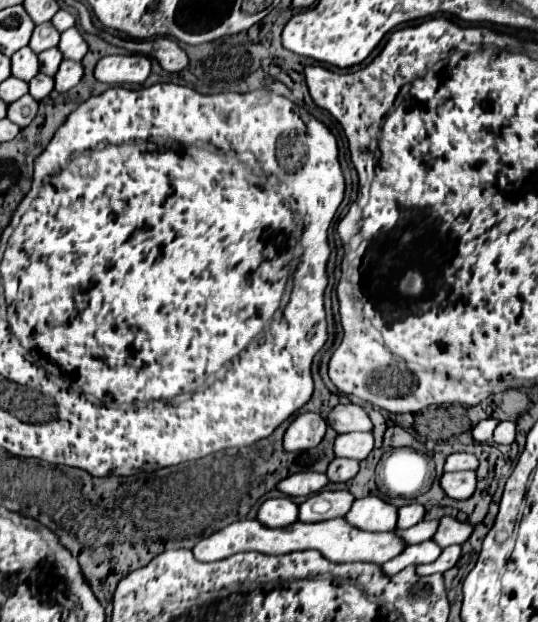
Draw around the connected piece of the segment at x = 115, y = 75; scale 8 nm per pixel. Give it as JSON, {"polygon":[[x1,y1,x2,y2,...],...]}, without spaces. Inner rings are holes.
{"polygon":[[142,54,104,56,96,64,96,78,106,84,142,84,150,74,150,58]]}

